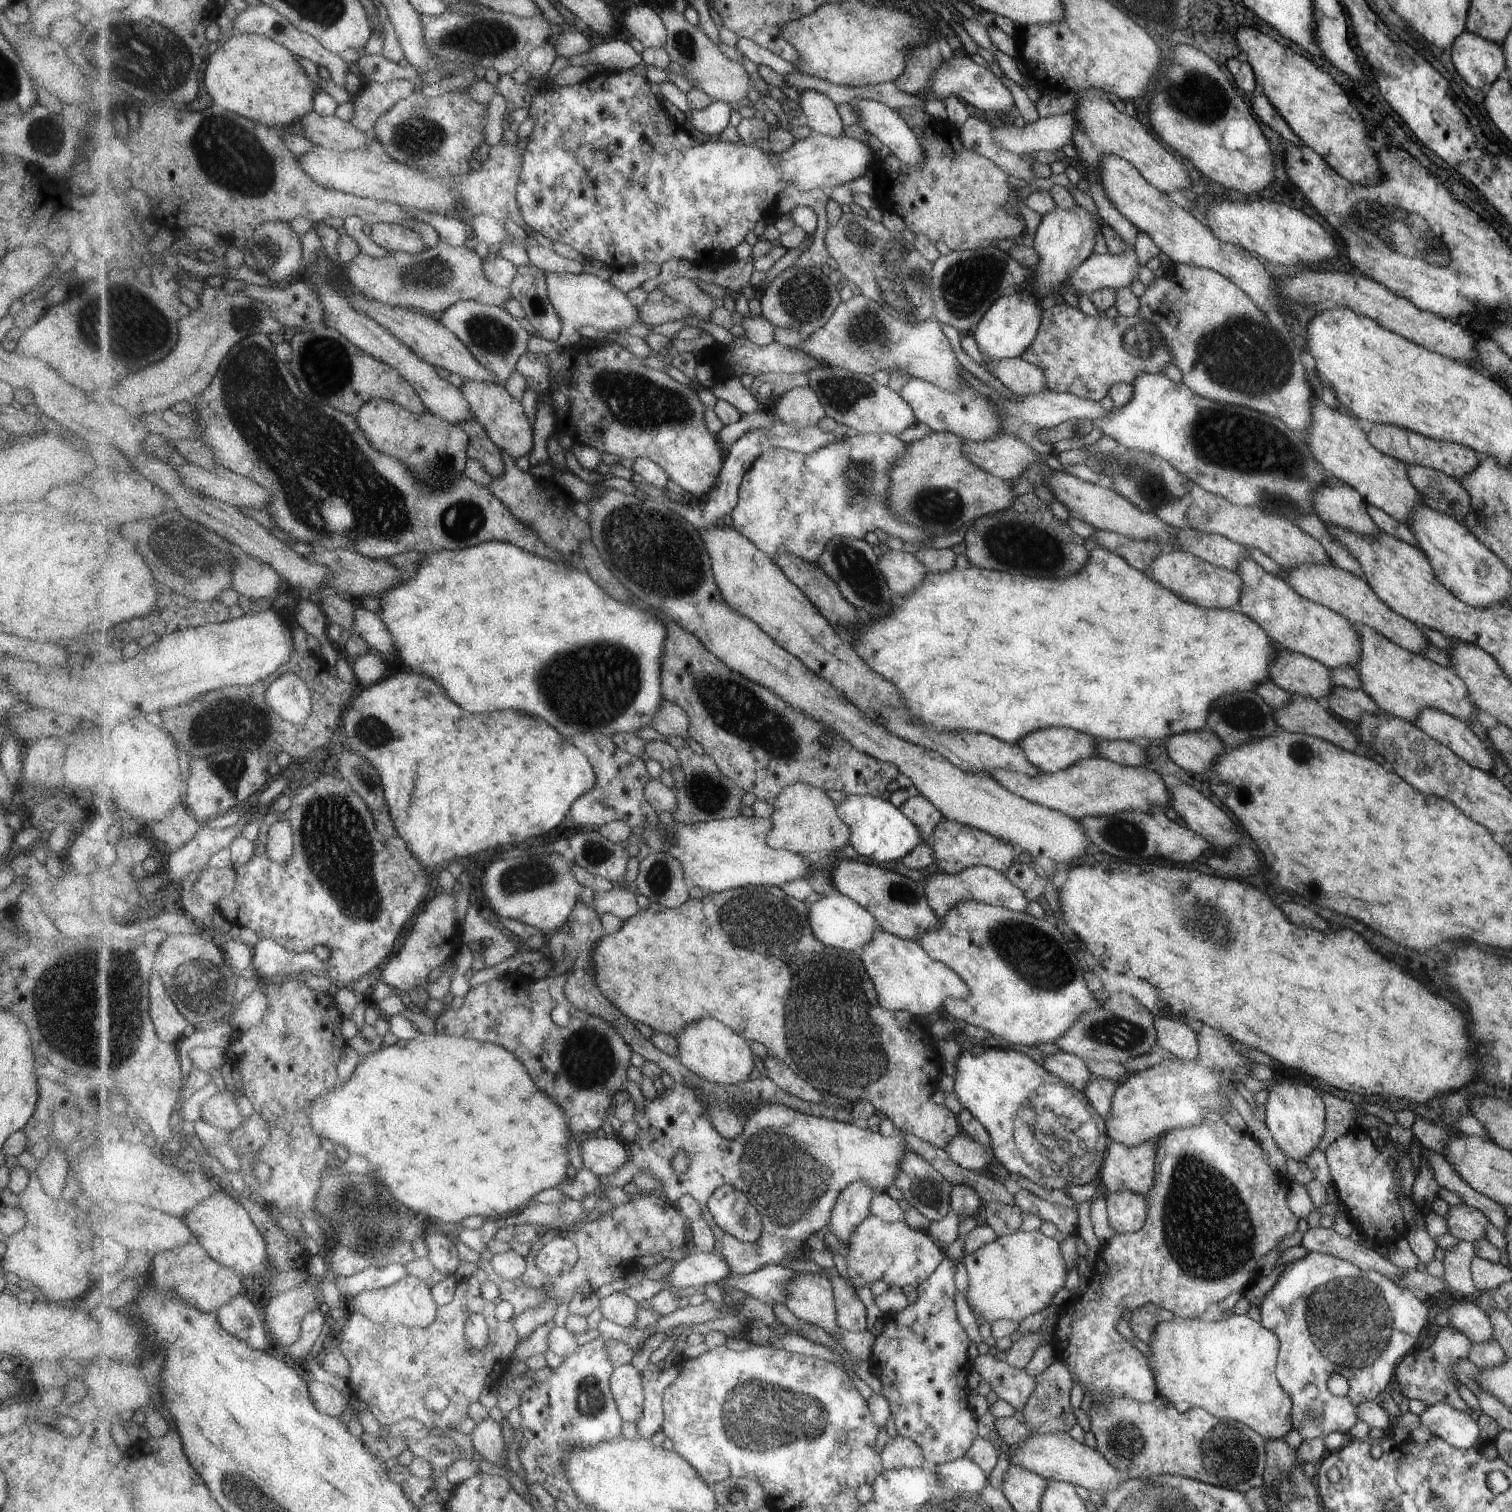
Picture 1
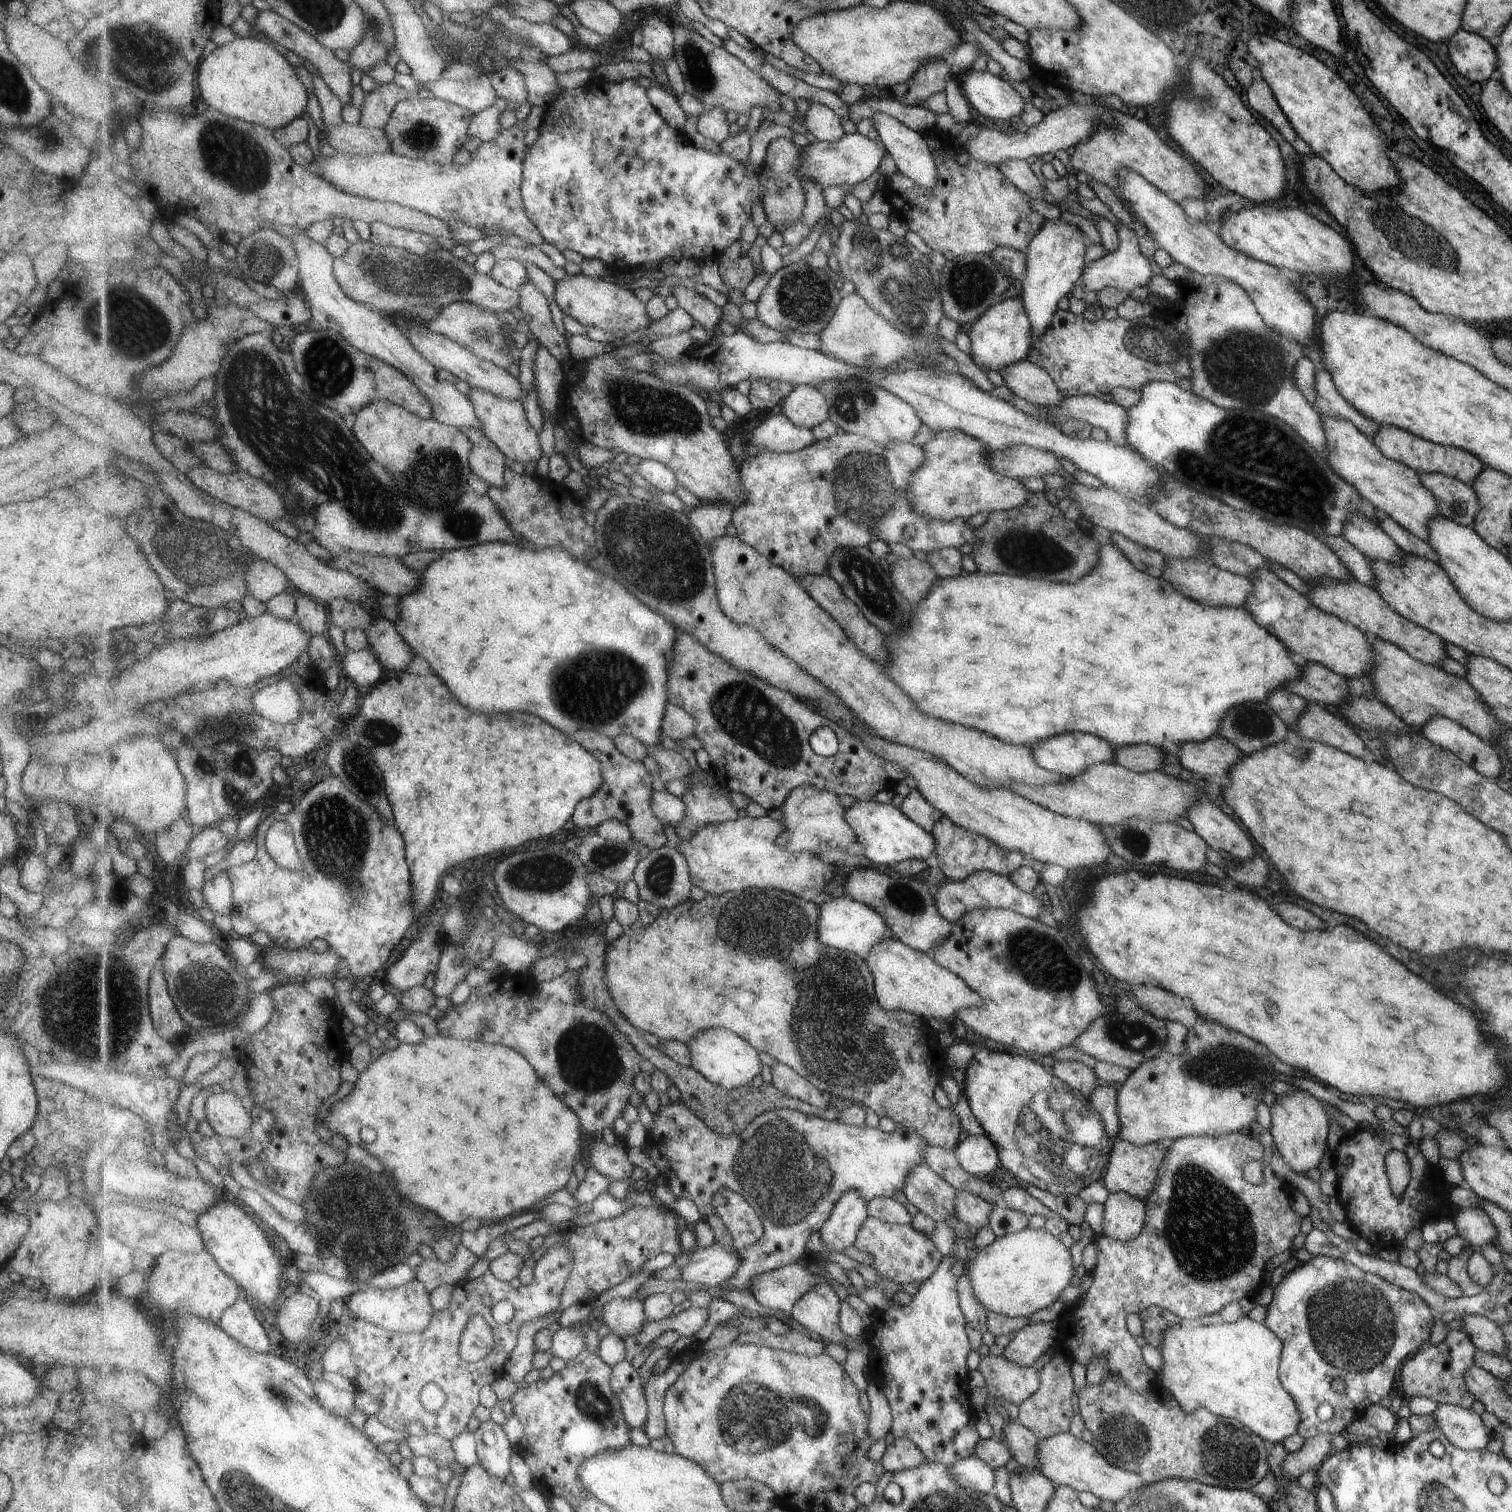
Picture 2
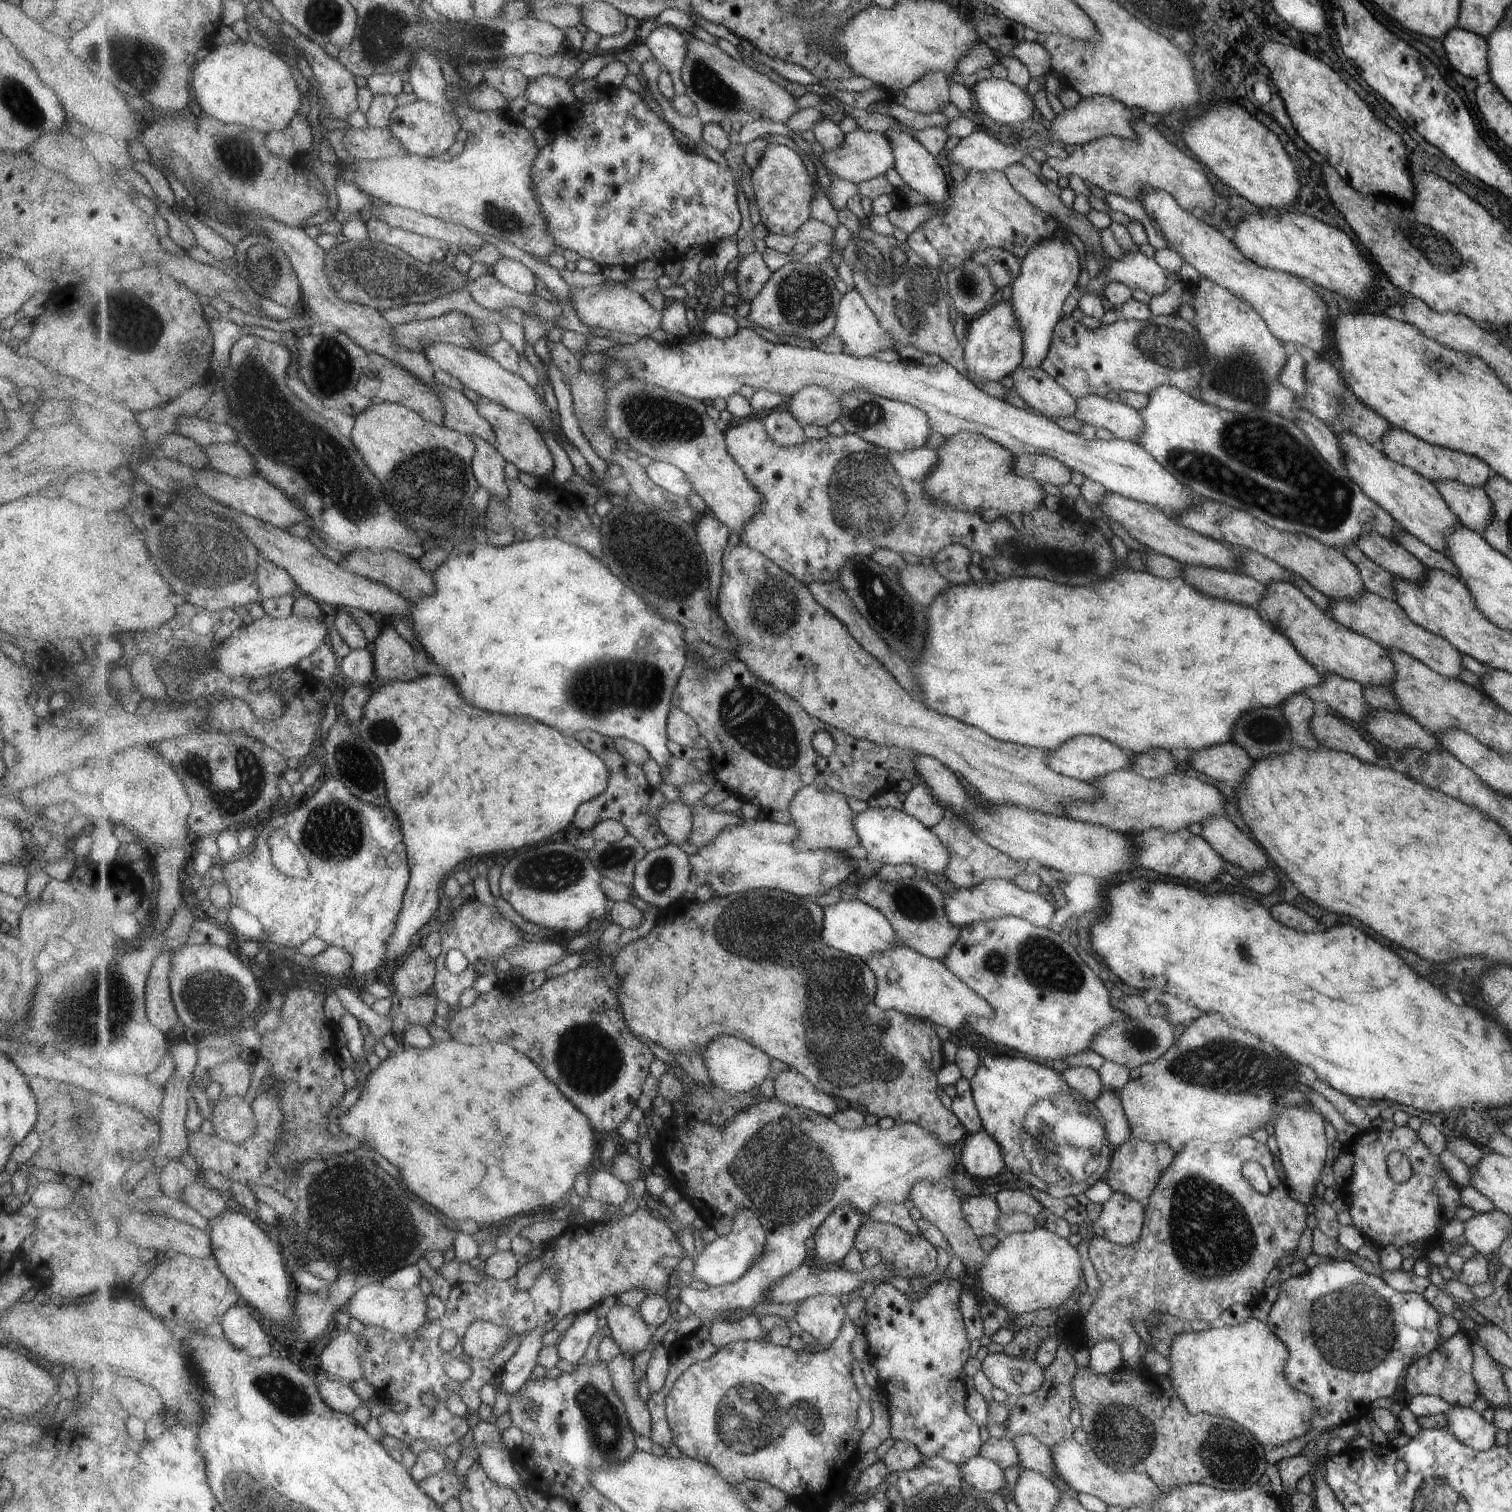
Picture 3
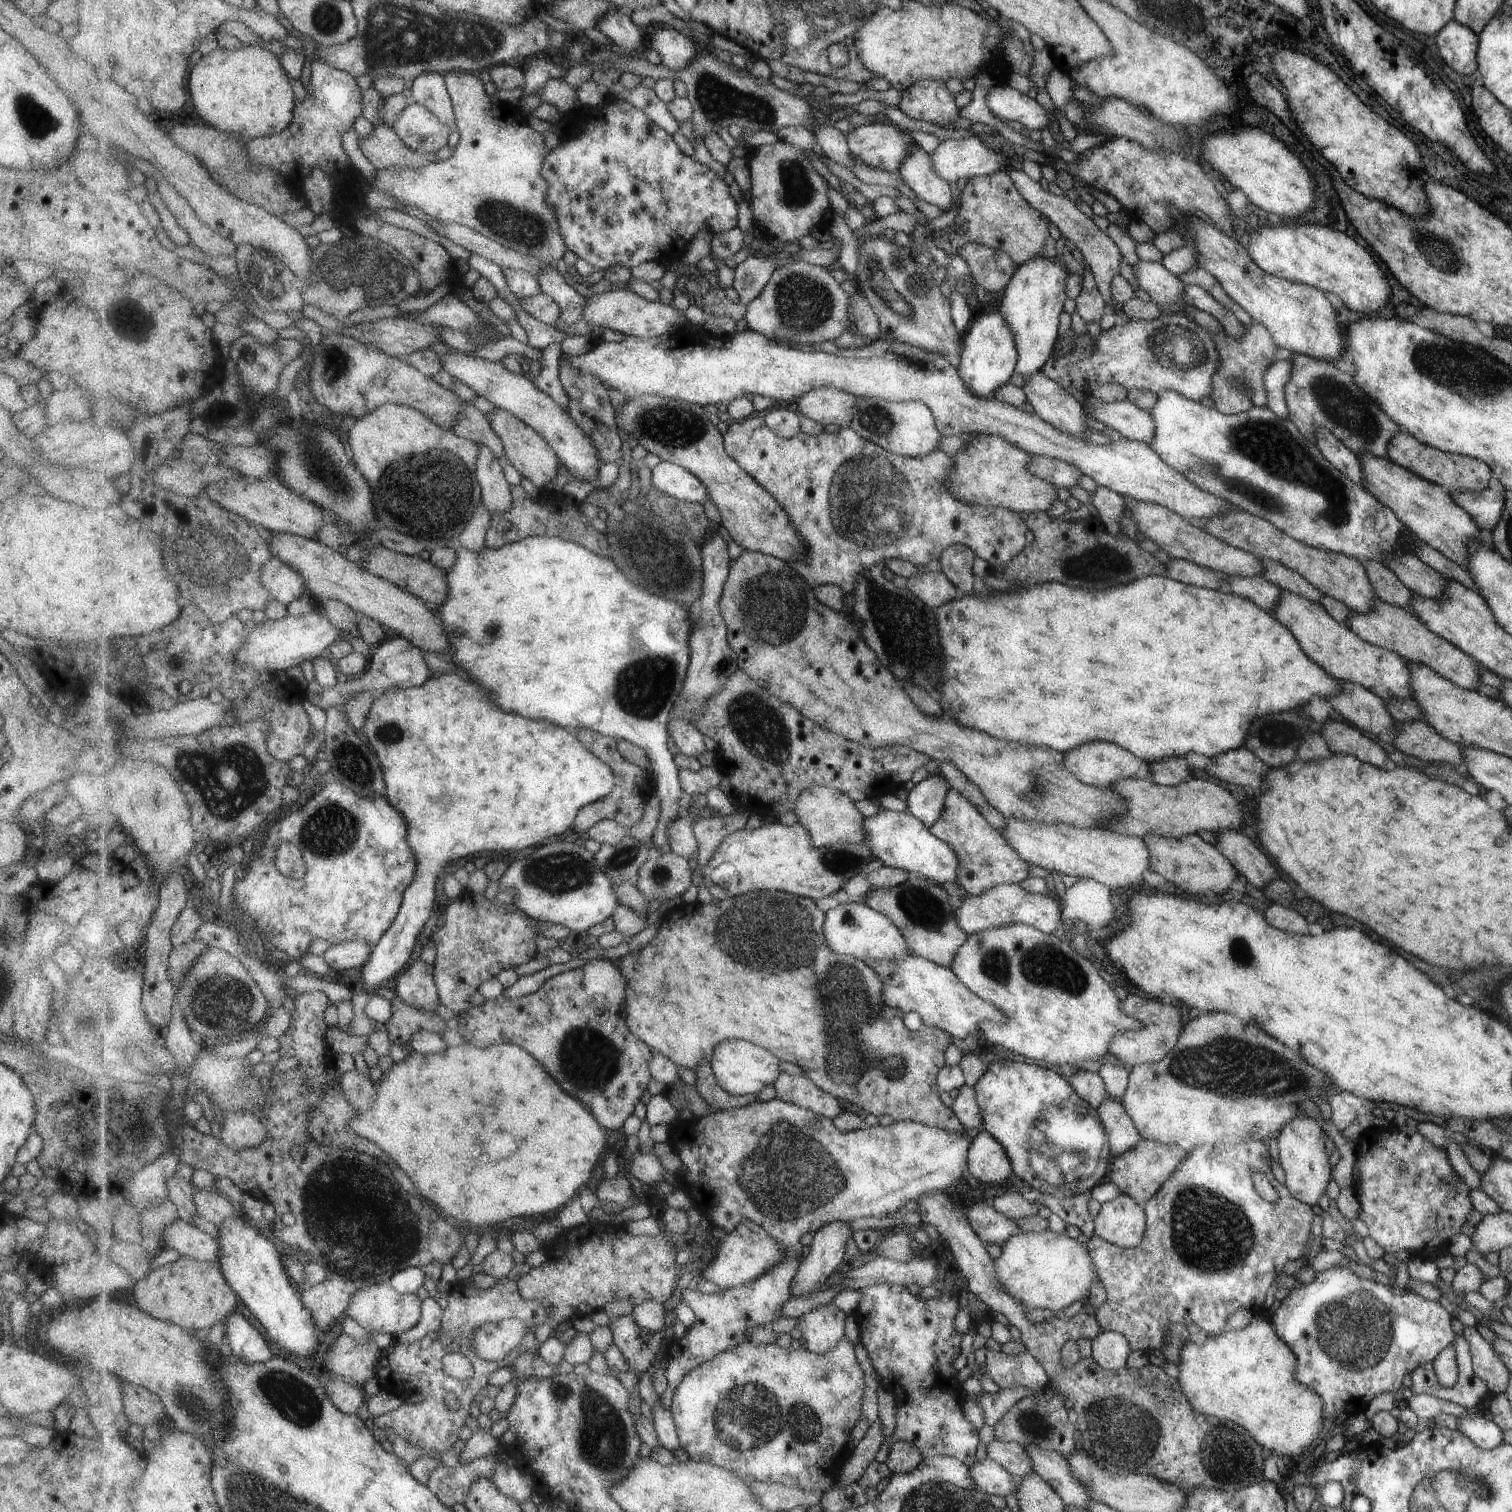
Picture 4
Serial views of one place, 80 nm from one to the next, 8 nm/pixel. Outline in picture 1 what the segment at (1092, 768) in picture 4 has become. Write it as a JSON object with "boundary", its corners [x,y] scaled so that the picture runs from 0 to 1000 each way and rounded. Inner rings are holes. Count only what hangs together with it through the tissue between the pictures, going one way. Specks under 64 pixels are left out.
{"boundary":[[[690,481],[682,484],[673,492],[679,499],[679,503],[688,511],[703,511],[703,508],[707,508],[714,503],[727,501],[723,488],[708,481]]]}

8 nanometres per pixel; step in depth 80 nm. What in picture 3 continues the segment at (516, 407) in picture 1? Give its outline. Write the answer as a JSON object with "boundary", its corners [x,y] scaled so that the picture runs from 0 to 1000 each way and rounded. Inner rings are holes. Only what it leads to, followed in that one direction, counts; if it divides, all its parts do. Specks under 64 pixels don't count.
{"boundary":[[[317,263],[315,269],[317,272],[323,278],[328,287],[328,296],[333,300],[335,306],[339,306],[343,311],[354,315],[355,316],[361,316],[367,308],[366,306],[366,300],[360,292],[360,290],[358,288],[358,286],[354,280],[349,277],[349,275],[343,274],[343,272],[336,271],[335,269],[326,266],[321,263]]]}

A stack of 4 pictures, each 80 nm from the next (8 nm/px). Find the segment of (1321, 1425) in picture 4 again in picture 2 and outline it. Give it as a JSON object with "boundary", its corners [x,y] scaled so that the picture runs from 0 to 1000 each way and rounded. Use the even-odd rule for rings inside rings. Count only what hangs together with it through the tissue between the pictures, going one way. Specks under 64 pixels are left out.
{"boundary":[[[825,870],[815,875],[802,876],[783,878],[776,877],[769,881],[769,888],[766,892],[768,905],[765,907],[765,914],[773,919],[784,935],[797,931],[803,937],[818,939],[827,948],[838,954],[846,955],[857,947],[861,940],[856,925],[849,919],[846,913],[846,902],[848,899],[849,888],[834,874],[829,874]]]}

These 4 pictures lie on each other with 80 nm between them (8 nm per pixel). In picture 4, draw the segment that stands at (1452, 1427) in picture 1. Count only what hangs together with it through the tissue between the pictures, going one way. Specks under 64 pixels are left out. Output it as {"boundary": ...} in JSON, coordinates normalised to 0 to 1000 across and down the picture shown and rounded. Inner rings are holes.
{"boundary":[[[972,935],[965,937],[964,940],[964,946],[979,958],[987,958],[993,955],[993,946],[987,940]]]}

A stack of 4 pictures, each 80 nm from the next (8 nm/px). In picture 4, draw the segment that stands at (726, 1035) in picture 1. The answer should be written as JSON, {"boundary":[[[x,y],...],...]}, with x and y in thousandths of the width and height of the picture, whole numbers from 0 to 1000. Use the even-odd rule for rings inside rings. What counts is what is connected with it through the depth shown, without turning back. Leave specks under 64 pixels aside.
{"boundary":[[[479,688],[473,693],[471,702],[473,712],[476,717],[484,724],[489,725],[493,724],[501,724],[503,722],[507,717],[512,717],[517,710],[515,708],[517,701],[511,698],[509,694],[499,692],[493,688]]]}

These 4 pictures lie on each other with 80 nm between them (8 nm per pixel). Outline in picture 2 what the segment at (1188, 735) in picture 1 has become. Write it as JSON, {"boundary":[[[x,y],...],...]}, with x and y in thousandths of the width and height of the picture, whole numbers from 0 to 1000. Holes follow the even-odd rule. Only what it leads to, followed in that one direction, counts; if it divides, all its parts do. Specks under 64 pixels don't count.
{"boundary":[[[801,487],[801,488],[796,489],[796,491],[784,491],[784,492],[781,492],[779,494],[779,505],[781,507],[786,511],[796,513],[796,514],[801,512],[806,514],[812,513],[812,509],[817,504],[819,504],[819,501],[821,501],[821,497],[815,492],[813,492],[810,488],[808,488],[808,487]]]}

